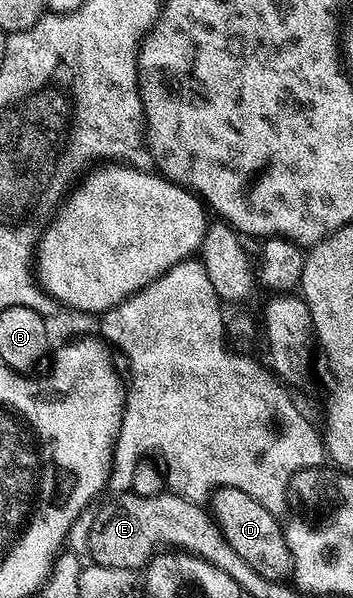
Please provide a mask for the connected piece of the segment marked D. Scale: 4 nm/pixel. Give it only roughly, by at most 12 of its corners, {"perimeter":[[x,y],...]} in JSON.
{"perimeter":[[218,487],[211,514],[227,545],[268,579],[291,560],[278,516]]}

